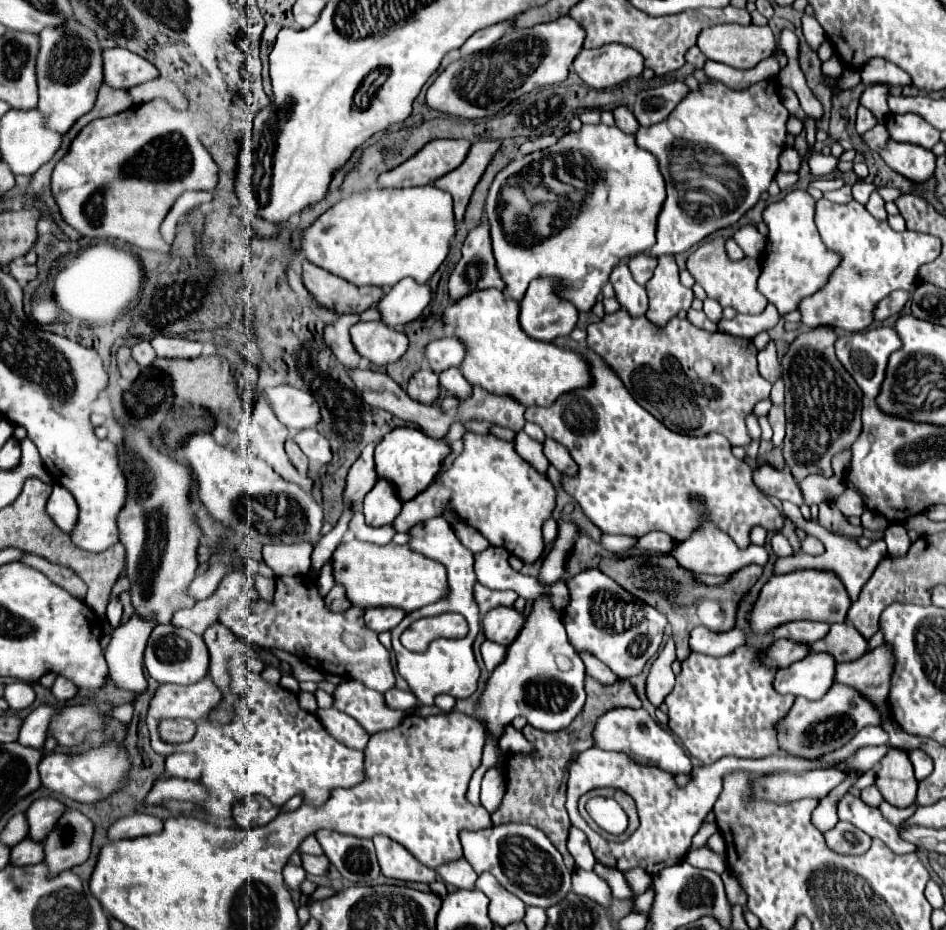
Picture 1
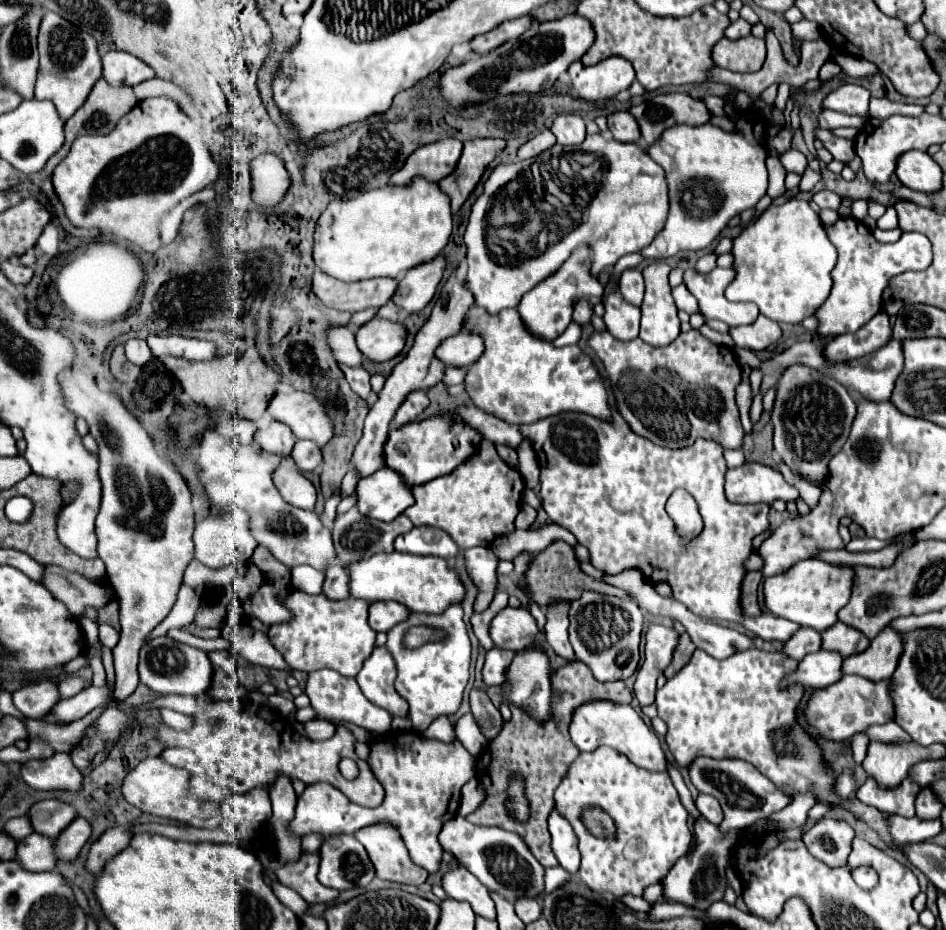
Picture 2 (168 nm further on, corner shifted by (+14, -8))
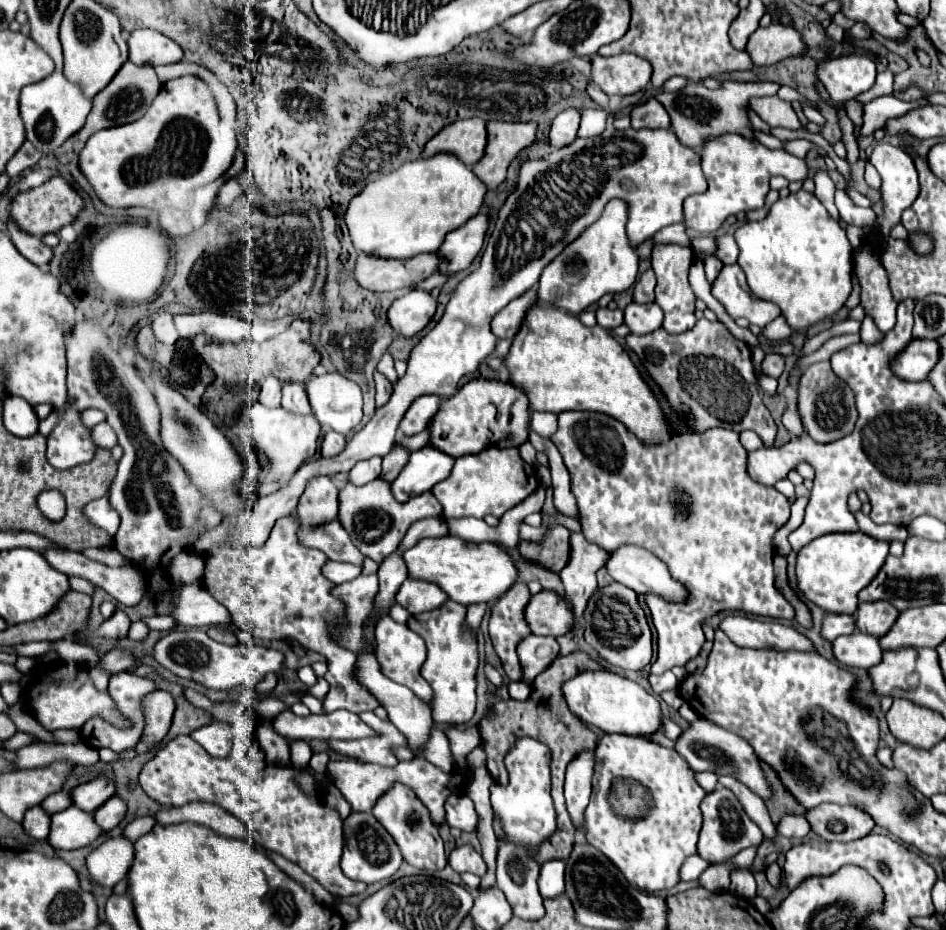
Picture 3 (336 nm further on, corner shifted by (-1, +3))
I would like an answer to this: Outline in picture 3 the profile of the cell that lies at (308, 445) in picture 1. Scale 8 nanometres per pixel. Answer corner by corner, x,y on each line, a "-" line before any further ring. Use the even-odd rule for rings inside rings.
327,432
321,440
321,456
323,458
331,458
335,454
339,454
339,450
343,450
343,446
347,444
347,440
341,434
335,432

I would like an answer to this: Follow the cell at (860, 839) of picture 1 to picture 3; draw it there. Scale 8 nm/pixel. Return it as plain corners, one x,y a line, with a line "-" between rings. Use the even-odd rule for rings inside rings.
823,804
807,812
811,830
829,842
853,842
867,836
875,822
873,818
853,806

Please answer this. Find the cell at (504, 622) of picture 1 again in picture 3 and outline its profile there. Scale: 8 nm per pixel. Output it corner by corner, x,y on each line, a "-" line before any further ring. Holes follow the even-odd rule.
541,590
539,594
531,596
525,610
525,622
533,634
557,638
571,630
573,614
561,596
557,596
553,590

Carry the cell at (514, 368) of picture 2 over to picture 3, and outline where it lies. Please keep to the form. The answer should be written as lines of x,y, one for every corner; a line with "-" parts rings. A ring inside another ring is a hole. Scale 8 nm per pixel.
541,302
531,306
505,356
505,368
509,370
509,382
525,390
533,412
605,412
623,422
643,442
653,444
671,438
661,408
627,350
605,328
587,328
565,310

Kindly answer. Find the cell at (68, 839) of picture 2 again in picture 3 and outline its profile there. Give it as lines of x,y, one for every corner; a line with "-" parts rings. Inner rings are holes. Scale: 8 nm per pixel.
111,796
103,806
99,806
99,808
95,810
95,822
99,824
99,828
101,828
103,832
107,832
107,830
115,828
115,826
121,822
123,814
125,814
123,802
119,802
119,798

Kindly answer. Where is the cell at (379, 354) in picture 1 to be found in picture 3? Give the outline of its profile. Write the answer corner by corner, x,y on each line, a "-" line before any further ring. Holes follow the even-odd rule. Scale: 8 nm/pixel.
411,290
391,304
391,308
387,310
387,322
395,332
411,338
427,326
427,322
435,314
435,308
437,302
429,296
429,292

